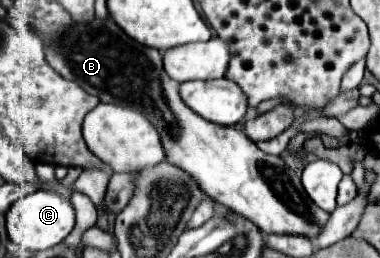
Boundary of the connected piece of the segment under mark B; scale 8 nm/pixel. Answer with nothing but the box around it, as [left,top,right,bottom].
[45,18,329,240]

